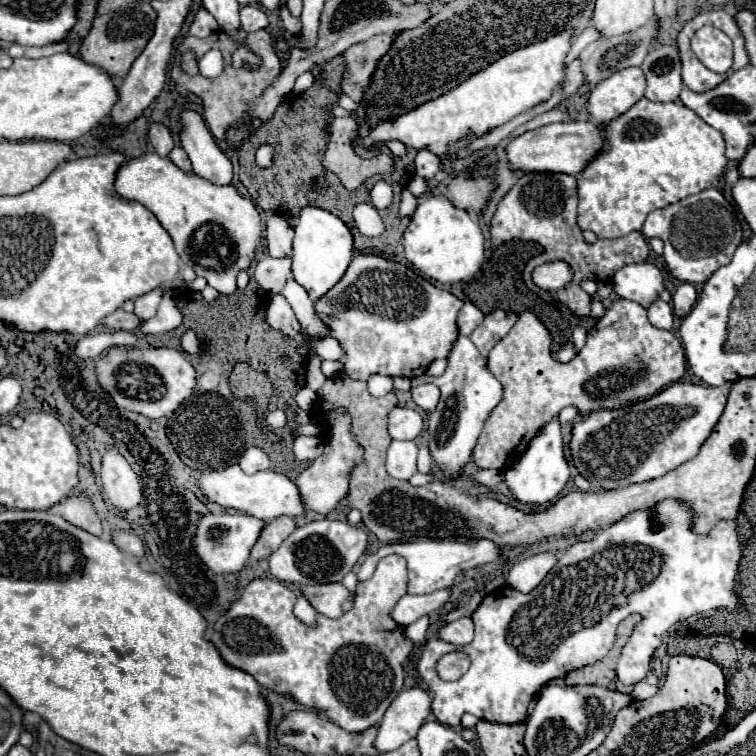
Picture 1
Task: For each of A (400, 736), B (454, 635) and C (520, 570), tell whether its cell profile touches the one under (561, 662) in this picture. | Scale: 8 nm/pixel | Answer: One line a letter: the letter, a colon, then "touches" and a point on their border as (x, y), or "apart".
A: touches (429, 693)
B: touches (460, 644)
C: touches (536, 585)

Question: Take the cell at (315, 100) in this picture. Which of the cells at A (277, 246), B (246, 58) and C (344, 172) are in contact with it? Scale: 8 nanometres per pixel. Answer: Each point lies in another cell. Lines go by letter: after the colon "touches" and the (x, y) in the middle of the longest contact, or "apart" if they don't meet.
A: touches (278, 214)
B: apart
C: touches (324, 153)

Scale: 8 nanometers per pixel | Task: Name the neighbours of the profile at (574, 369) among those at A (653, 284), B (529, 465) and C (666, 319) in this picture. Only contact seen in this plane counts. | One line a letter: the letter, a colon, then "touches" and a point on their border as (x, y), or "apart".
A: touches (633, 300)
B: touches (528, 443)
C: touches (654, 325)

